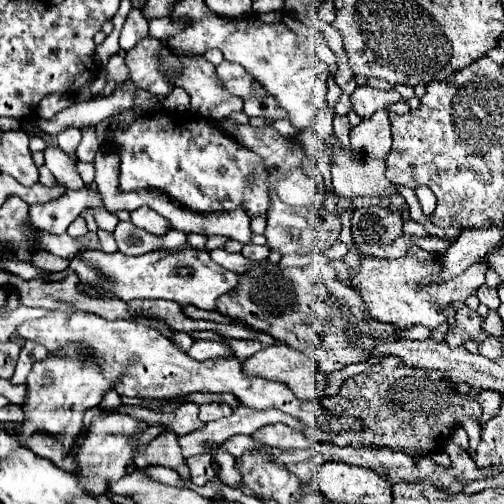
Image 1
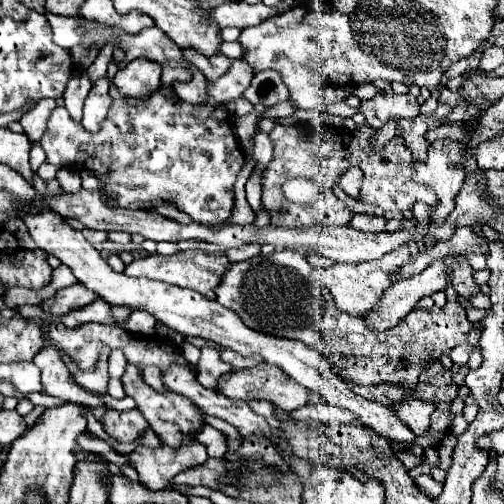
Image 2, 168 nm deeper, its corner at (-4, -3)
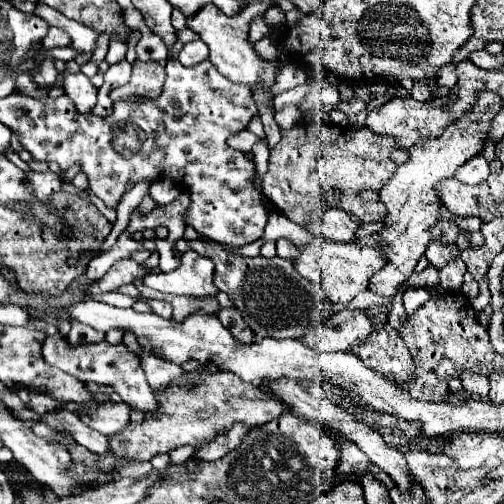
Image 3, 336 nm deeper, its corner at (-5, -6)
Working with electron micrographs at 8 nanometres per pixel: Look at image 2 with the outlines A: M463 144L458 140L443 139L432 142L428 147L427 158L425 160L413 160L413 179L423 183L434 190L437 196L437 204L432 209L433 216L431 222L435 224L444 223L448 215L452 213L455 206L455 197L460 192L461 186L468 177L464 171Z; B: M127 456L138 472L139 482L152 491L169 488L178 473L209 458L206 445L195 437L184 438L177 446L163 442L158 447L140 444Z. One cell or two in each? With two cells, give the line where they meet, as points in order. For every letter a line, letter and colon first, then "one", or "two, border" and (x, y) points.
A: one
B: one

